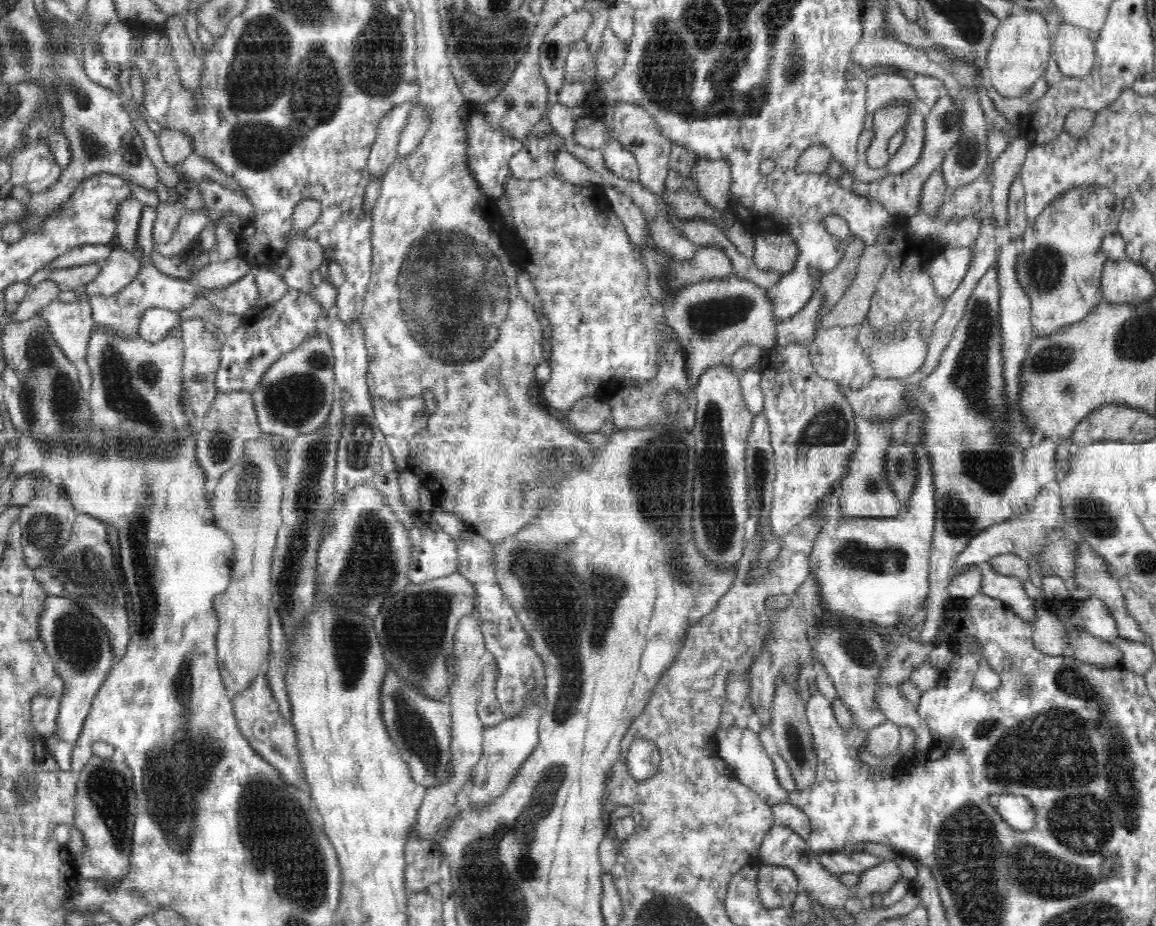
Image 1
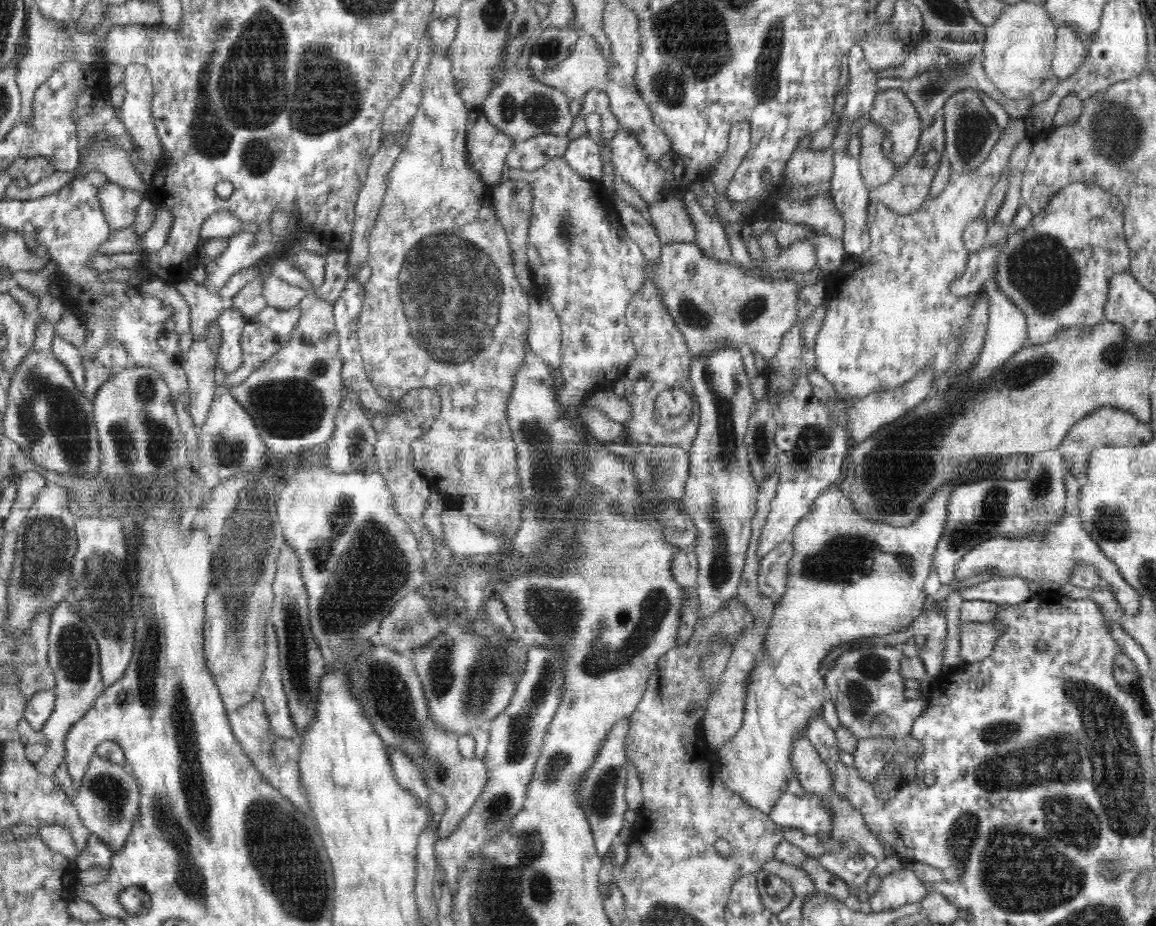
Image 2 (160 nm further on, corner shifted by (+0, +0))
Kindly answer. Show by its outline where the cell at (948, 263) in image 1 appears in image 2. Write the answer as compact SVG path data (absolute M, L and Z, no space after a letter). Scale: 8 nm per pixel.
M1075 182L1069 184L1067 187L1061 188L1056 195L1054 195L1046 208L1040 214L1034 215L1033 219L1028 224L1027 228L1010 233L1006 237L1006 242L1003 247L996 247L994 245L986 245L986 248L980 249L976 252L969 253L966 262L966 270L960 278L956 278L950 284L950 292L956 296L968 296L969 294L979 293L984 291L988 280L993 280L997 284L997 289L1006 298L1009 298L1016 308L1025 314L1027 324L1027 344L1036 346L1036 344L1046 344L1064 327L1092 327L1096 326L1098 322L1102 322L1105 318L1106 300L1108 300L1108 282L1114 274L1122 274L1122 272L1129 272L1130 270L1130 247L1126 244L1126 239L1123 230L1123 220L1125 208L1122 206L1120 199L1108 192L1105 187L1101 187L1092 183Z

